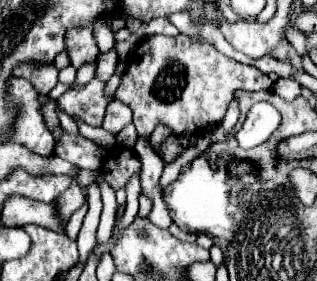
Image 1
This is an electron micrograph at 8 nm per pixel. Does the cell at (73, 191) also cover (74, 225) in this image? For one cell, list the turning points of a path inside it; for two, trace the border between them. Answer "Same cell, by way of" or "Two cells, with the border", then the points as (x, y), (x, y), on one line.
Two cells, with the border (65, 227), (68, 223), (68, 220), (73, 216), (73, 213), (75, 211), (78, 211), (81, 207), (83, 207), (85, 199)

